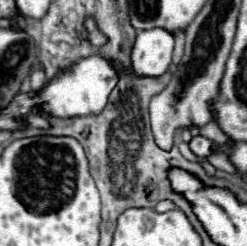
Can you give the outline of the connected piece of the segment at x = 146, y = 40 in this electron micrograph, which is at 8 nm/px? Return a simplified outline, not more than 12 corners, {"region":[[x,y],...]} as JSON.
{"region":[[163,28],[139,32],[131,74],[159,78],[173,54]]}

